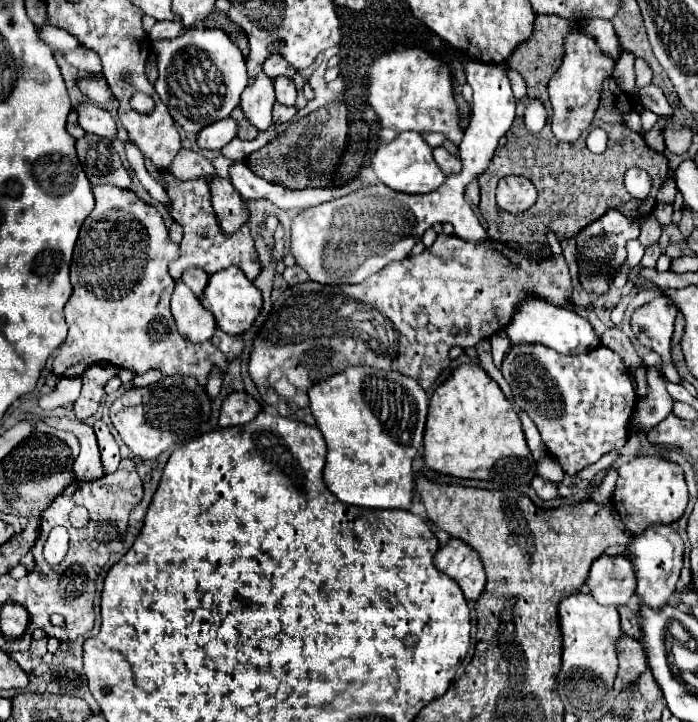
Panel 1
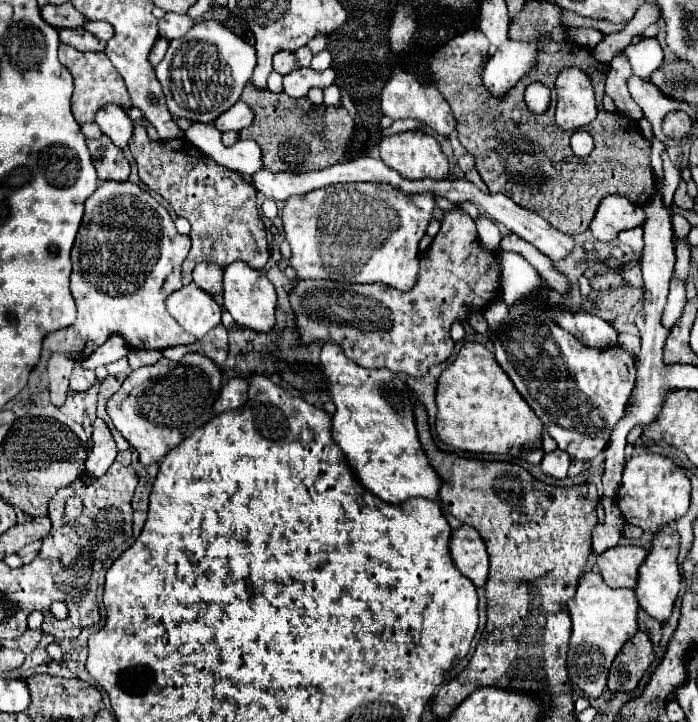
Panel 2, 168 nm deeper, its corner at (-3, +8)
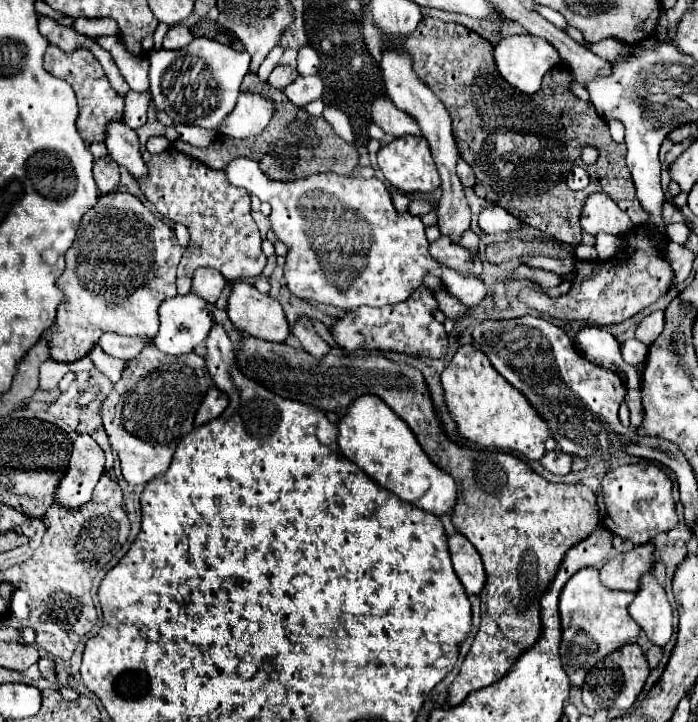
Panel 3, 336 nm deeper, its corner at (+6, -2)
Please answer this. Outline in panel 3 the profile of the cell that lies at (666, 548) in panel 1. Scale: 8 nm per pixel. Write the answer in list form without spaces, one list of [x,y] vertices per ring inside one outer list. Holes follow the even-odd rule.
[[[648,572],[642,578],[642,586],[630,604],[630,616],[646,632],[648,640],[664,648],[672,638],[672,608],[664,588]]]

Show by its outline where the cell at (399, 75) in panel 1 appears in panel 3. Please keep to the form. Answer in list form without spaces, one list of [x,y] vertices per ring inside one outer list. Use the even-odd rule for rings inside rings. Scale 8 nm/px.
[[[382,96],[378,100],[374,100],[372,104],[372,120],[374,124],[378,124],[386,134],[390,136],[406,136],[406,134],[412,134],[412,136],[420,136],[420,128],[418,128],[418,122],[408,116],[406,112],[398,110],[392,100],[388,96]]]

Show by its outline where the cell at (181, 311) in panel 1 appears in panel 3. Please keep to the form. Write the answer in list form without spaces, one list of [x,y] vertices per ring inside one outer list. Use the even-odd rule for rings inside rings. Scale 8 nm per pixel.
[[[188,292],[186,296],[174,296],[160,304],[160,330],[154,338],[154,344],[164,354],[172,356],[194,352],[206,340],[210,326],[212,314],[208,312],[208,302],[204,302],[204,298],[200,298],[194,292]]]

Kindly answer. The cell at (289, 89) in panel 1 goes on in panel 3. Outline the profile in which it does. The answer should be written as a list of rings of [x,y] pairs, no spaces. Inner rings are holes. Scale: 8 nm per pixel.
[[[298,76],[290,86],[286,86],[284,94],[290,98],[290,102],[304,108],[308,102],[318,100],[322,96],[322,90],[324,84],[320,76]]]

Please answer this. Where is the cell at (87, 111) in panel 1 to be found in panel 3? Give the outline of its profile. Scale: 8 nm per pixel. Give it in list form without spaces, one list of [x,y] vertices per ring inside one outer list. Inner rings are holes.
[[[112,122],[108,126],[104,144],[110,152],[110,158],[114,158],[120,166],[124,166],[136,180],[146,178],[148,170],[140,154],[140,142],[136,130],[132,130],[124,122]]]

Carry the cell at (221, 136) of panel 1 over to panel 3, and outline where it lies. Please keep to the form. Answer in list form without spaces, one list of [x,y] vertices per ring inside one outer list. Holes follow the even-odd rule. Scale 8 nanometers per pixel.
[[[242,92],[236,110],[222,122],[220,132],[232,138],[248,138],[260,134],[272,120],[276,106],[270,98],[256,92]]]

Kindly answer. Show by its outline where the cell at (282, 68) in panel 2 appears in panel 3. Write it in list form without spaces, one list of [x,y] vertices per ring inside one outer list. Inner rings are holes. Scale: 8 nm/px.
[[[278,64],[278,66],[272,70],[268,82],[270,82],[274,88],[284,90],[284,86],[288,86],[288,84],[290,84],[292,80],[296,80],[296,78],[298,78],[296,68],[292,68],[292,66],[284,66],[284,64]]]

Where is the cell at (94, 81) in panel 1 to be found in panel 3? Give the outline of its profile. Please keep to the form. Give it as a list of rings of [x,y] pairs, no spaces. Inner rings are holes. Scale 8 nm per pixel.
[[[48,46],[46,54],[44,54],[44,68],[46,72],[50,72],[56,78],[66,80],[78,98],[78,106],[80,106],[80,118],[78,118],[78,130],[82,134],[84,140],[96,140],[96,142],[104,142],[104,130],[108,128],[108,122],[116,122],[122,120],[124,114],[124,98],[110,86],[100,62],[94,58],[94,54],[88,48],[80,48],[80,50],[72,50],[72,52],[64,52],[58,46]]]

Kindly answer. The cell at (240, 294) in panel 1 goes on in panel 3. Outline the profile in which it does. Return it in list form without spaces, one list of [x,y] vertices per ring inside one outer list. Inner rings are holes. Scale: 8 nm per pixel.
[[[236,282],[228,298],[228,316],[238,330],[268,342],[284,342],[290,326],[282,304],[270,294],[258,292],[248,282]]]

